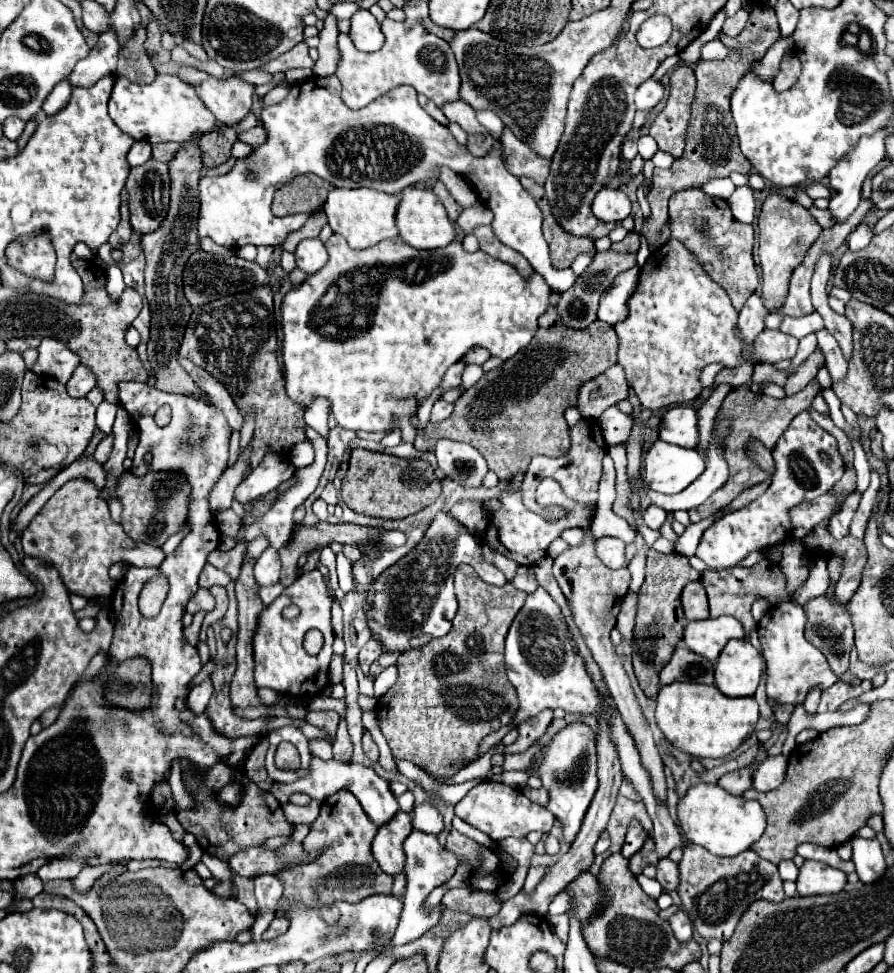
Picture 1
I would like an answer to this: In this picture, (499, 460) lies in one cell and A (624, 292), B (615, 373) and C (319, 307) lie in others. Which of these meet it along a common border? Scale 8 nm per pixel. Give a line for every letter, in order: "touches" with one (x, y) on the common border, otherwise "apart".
A: touches (605, 322)
B: touches (590, 380)
C: touches (535, 331)

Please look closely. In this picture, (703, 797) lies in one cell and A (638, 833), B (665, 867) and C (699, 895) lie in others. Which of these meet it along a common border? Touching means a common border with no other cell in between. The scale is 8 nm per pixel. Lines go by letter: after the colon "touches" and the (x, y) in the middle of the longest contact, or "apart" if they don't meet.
A: apart
B: apart
C: touches (716, 854)

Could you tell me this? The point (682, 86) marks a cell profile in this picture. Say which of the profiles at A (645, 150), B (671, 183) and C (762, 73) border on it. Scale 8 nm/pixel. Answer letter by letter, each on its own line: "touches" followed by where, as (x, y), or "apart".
A: touches (655, 141)
B: touches (690, 113)
C: apart

